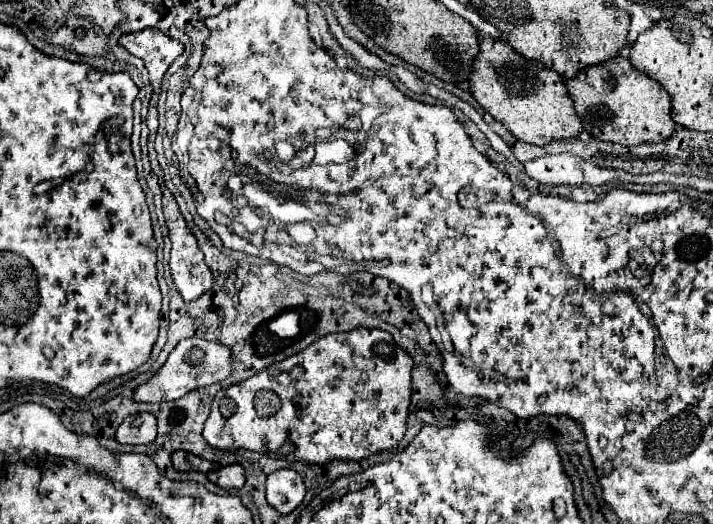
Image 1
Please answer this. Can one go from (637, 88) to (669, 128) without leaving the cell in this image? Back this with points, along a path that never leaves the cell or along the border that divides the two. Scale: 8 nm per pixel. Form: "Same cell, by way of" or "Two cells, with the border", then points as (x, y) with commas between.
Same cell, by way of (651, 109)

